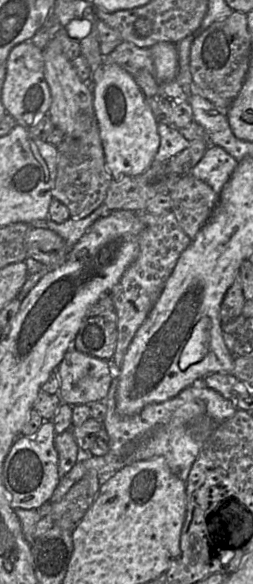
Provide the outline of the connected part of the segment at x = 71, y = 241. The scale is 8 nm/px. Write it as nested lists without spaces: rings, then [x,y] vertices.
[[[102,204],[90,215],[82,219],[69,218],[65,222],[57,224],[47,217],[45,220],[33,221],[30,225],[35,228],[52,230],[64,240],[67,247],[72,248],[97,219],[108,216],[111,212],[107,206]]]

